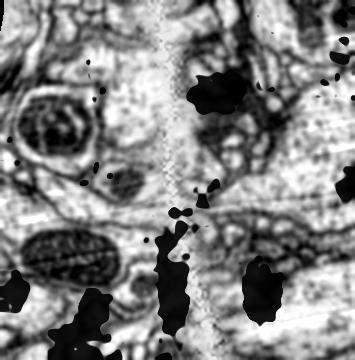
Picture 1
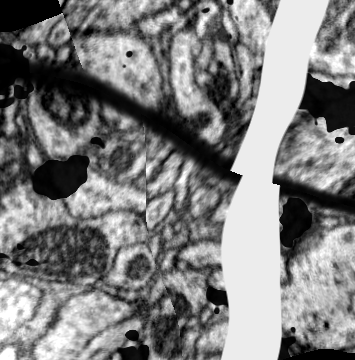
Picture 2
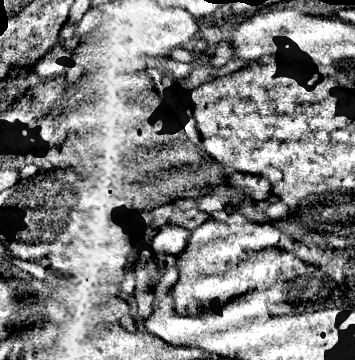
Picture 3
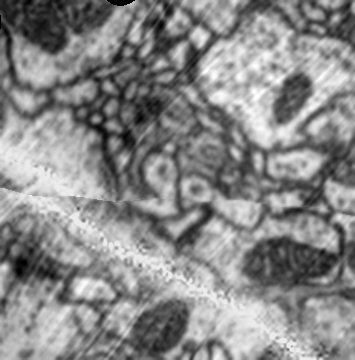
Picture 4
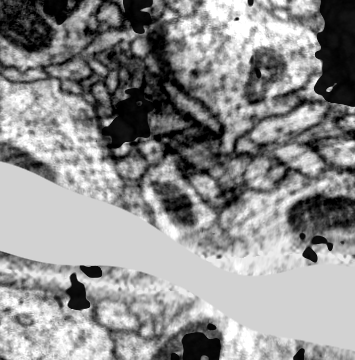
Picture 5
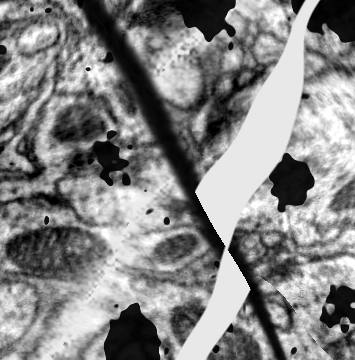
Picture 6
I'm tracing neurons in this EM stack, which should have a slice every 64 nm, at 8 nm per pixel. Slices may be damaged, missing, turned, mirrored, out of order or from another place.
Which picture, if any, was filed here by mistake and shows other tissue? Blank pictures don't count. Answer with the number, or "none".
3

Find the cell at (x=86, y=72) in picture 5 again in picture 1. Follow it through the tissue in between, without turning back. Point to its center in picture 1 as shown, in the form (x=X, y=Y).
(x=300, y=73)

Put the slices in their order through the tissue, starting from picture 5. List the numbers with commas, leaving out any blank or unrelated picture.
5, 4, 6, 2, 1

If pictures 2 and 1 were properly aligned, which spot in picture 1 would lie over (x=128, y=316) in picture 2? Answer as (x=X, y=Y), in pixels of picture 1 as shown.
(x=130, y=324)

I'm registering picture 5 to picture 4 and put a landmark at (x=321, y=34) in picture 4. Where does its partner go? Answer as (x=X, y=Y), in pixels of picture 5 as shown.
(x=284, y=17)

